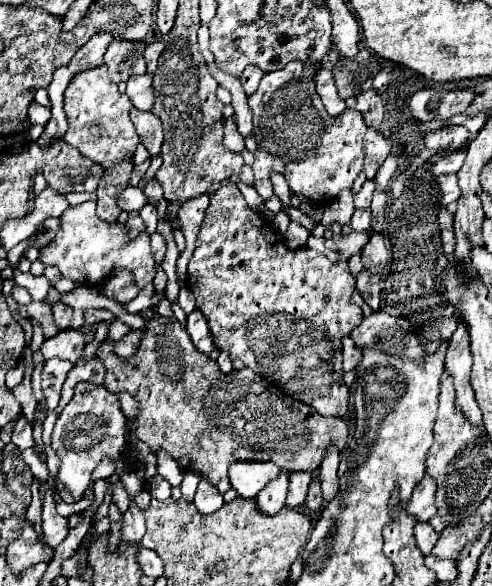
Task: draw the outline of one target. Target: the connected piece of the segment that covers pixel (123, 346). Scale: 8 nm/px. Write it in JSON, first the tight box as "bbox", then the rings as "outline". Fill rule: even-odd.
{"bbox":[113,329,143,361],"outline":[[[133,329],[129,331],[127,335],[123,335],[119,341],[115,341],[113,349],[115,349],[115,355],[123,361],[127,361],[131,355],[135,355],[135,351],[139,349],[141,345],[141,339],[143,339],[143,331],[139,329]]]}

